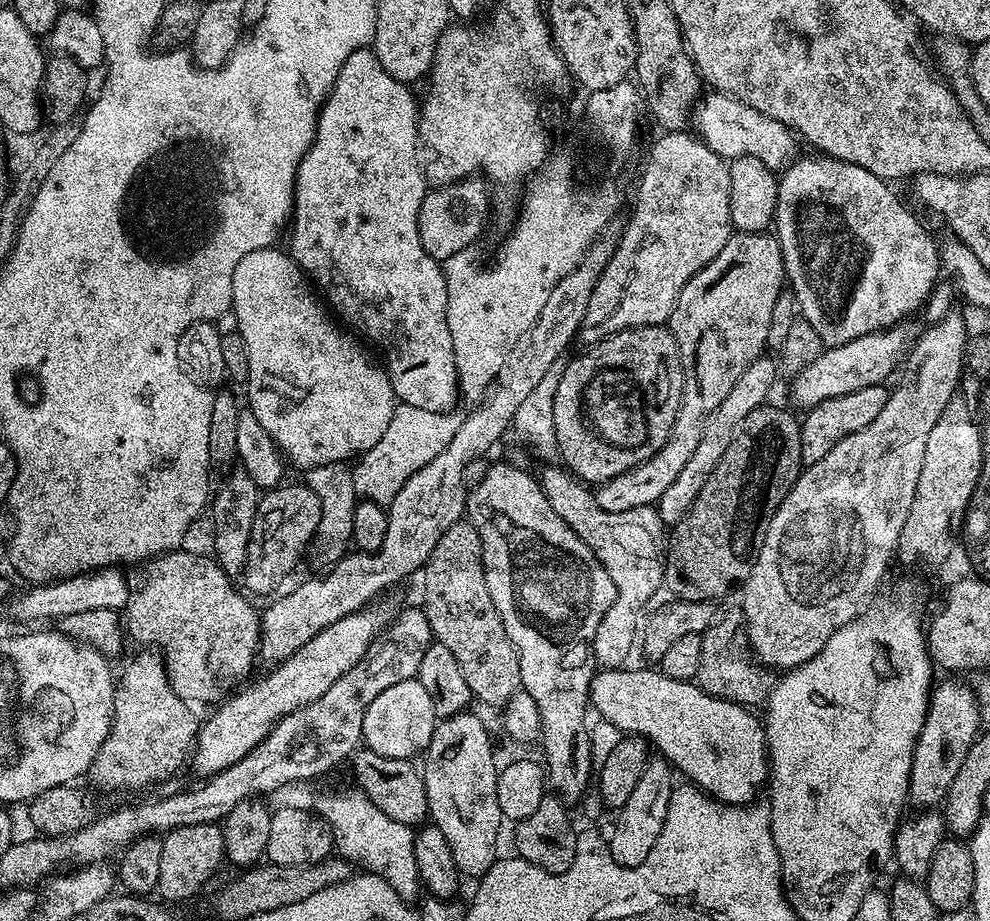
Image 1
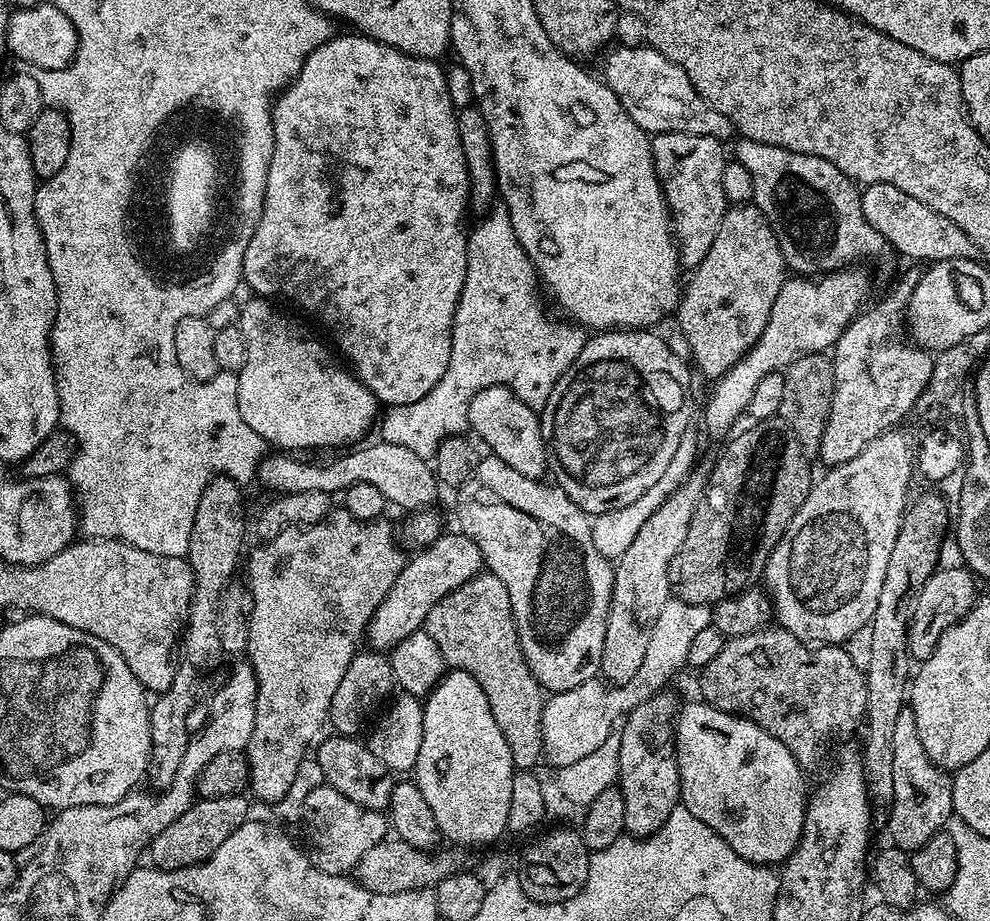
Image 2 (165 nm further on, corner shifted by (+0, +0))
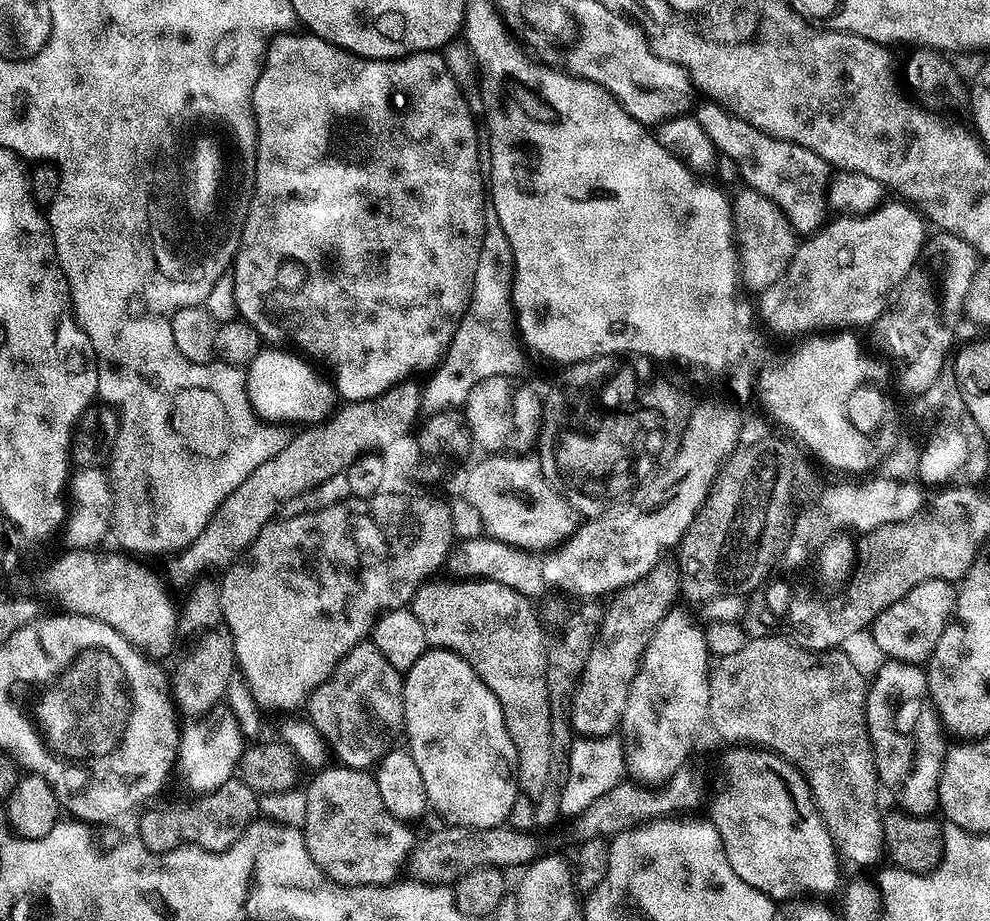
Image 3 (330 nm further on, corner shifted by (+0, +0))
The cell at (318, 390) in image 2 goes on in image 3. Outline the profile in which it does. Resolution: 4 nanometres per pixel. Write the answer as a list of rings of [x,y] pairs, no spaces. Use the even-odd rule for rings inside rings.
[[[261,350],[254,362],[248,365],[248,397],[252,407],[269,421],[287,422],[289,425],[311,426],[327,420],[338,400],[333,385],[314,372],[307,361],[280,352],[283,351]]]

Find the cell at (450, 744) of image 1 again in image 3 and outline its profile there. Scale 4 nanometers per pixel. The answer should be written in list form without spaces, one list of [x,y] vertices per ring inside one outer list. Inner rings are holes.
[[[429,647],[428,651],[403,673],[404,736],[406,747],[426,782],[429,809],[444,819],[443,823],[458,828],[499,828],[507,821],[510,806],[518,794],[516,751],[502,718],[498,698],[478,678],[478,674],[458,654],[445,648]]]

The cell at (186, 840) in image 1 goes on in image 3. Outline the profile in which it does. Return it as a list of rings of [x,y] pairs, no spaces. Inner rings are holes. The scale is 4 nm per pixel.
[[[239,778],[228,780],[213,792],[192,799],[196,800],[176,800],[173,804],[160,804],[157,808],[145,807],[139,813],[139,843],[155,853],[185,846],[201,848],[207,852],[225,852],[234,846],[234,842],[238,842],[238,838],[257,819],[260,811],[258,793]]]

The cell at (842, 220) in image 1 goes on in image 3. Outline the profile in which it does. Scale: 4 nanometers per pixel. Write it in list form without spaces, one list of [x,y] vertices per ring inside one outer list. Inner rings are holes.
[[[703,103],[695,105],[696,121],[702,126],[702,130],[706,130],[719,155],[734,158],[740,171],[740,180],[747,187],[758,190],[758,194],[766,194],[770,202],[778,205],[797,234],[811,234],[823,228],[830,212],[827,204],[829,164],[818,158],[814,150],[806,150],[794,142],[766,135],[721,104]]]

